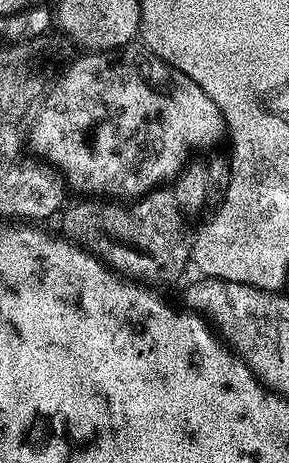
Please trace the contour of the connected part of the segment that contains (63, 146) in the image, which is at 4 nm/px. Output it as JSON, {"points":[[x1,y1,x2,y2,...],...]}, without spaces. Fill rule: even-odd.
{"points":[[131,43,122,45,118,49,103,49,101,51,86,51,81,54,62,73,62,78,58,82,49,86,44,100,41,102,42,110,34,117,34,122,28,129,28,149,31,149,38,157,43,157,50,165,55,165,59,169,61,180,67,186,70,185,80,195,89,195,94,199,113,199,118,203,130,203,135,199,141,199,147,193,153,193,157,189,163,188,167,183,173,182,180,172,191,164,193,153,198,153,201,149,210,149,213,145,218,145,227,136,228,130,226,120,216,103,201,90,201,87,193,82,184,71,171,67,164,59,160,59,152,50,147,49,141,43]]}

